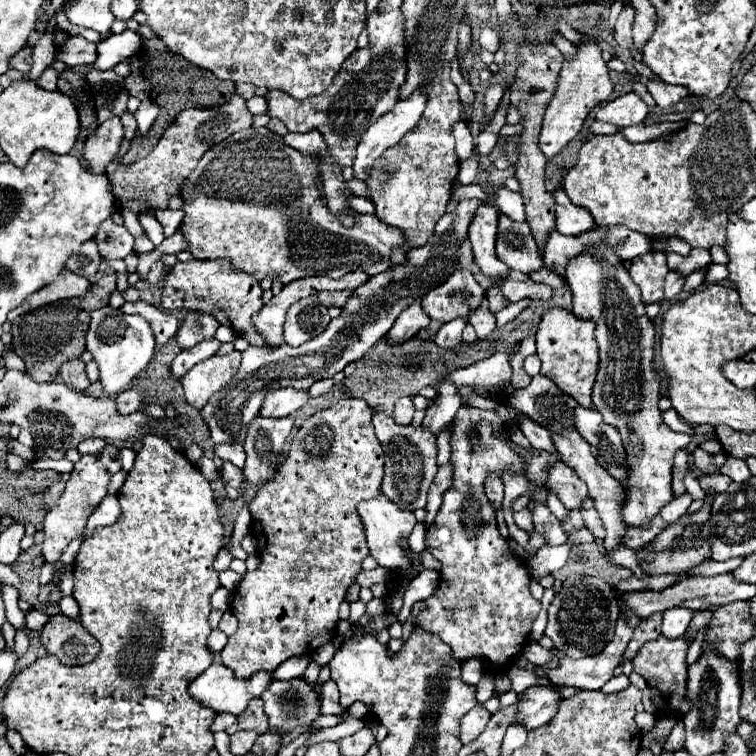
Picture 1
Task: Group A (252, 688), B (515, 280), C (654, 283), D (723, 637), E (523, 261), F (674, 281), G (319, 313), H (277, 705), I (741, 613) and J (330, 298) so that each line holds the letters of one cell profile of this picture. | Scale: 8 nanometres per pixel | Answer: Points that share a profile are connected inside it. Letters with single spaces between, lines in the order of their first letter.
A
B
C
D I
E
F
G
H
J

